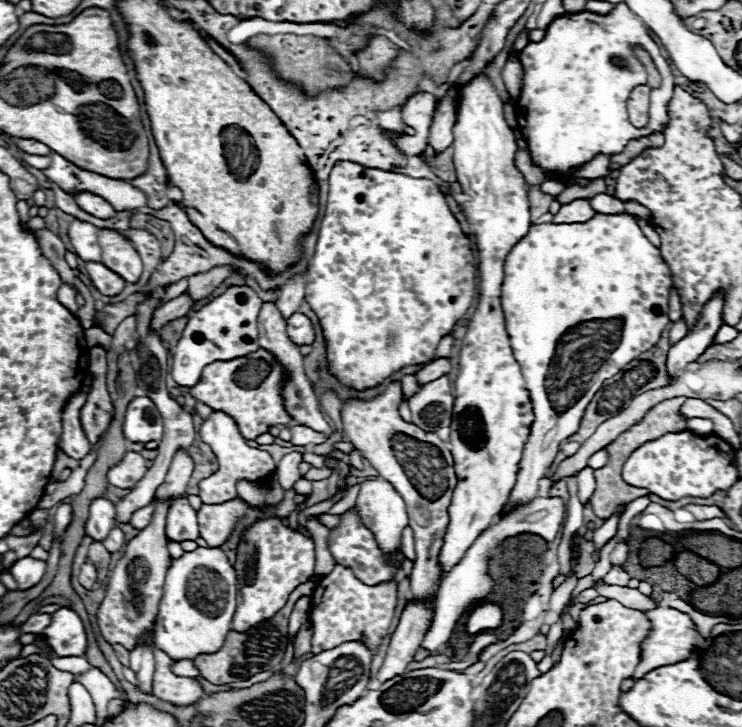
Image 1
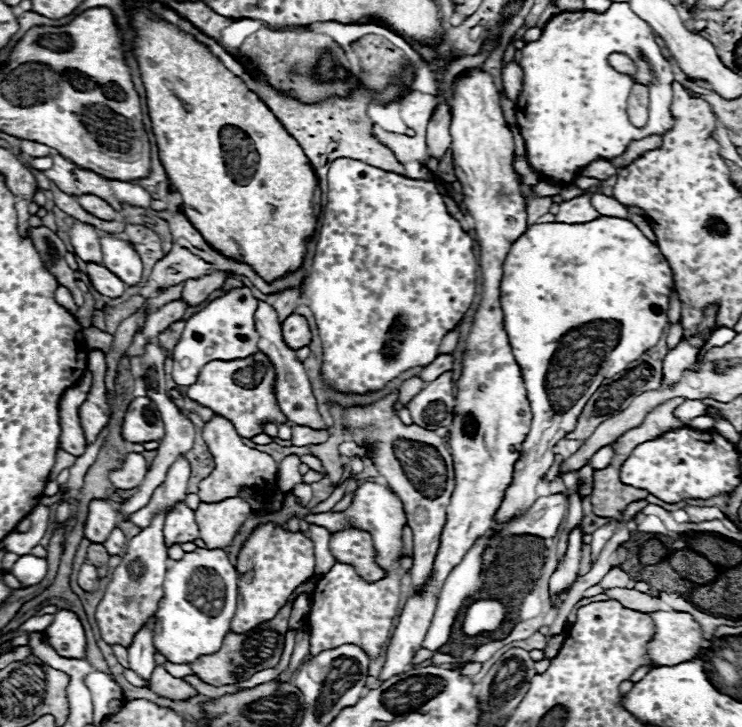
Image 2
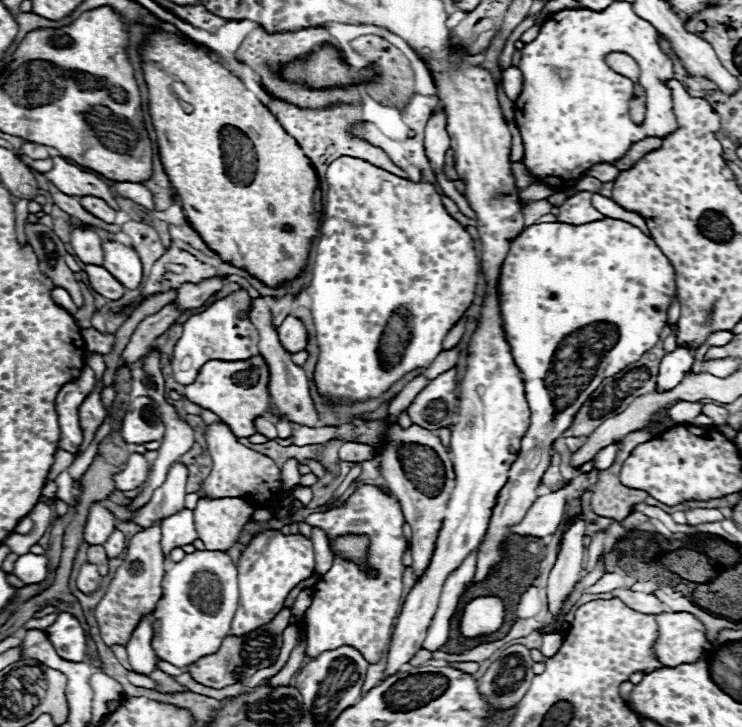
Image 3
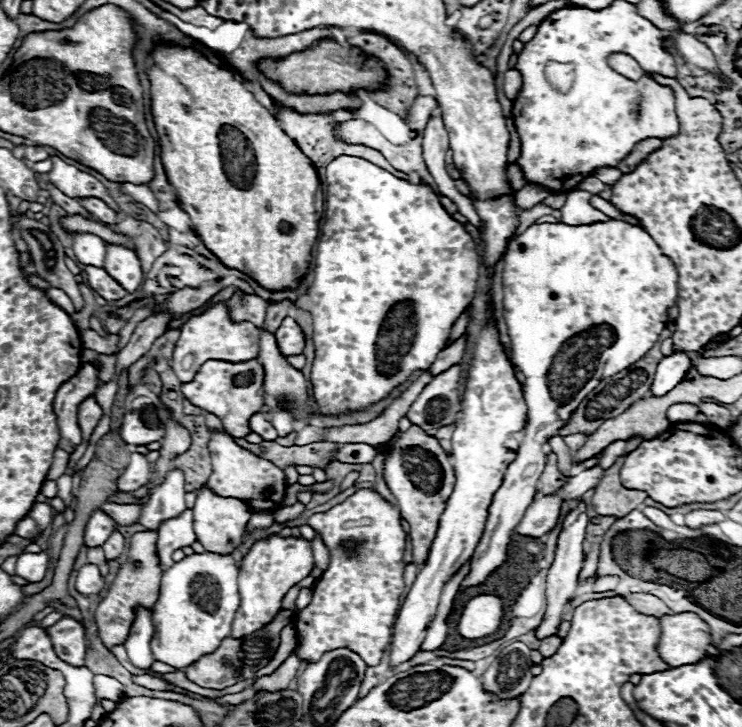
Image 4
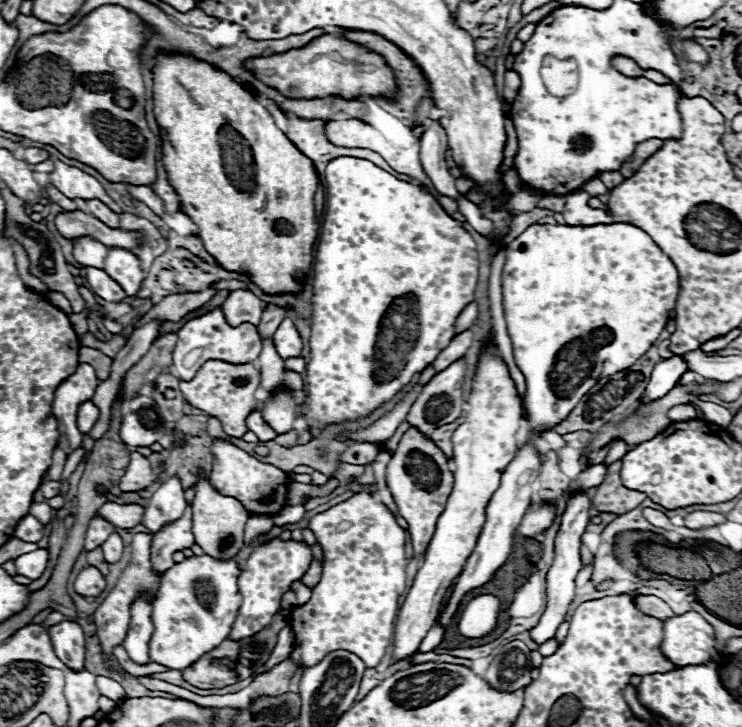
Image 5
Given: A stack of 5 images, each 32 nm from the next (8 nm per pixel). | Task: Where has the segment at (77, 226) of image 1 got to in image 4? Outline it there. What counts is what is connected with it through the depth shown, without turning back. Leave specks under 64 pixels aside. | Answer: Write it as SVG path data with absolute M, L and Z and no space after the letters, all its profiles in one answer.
M74 246L74 256L80 264L94 264L98 268L104 266L106 246Z

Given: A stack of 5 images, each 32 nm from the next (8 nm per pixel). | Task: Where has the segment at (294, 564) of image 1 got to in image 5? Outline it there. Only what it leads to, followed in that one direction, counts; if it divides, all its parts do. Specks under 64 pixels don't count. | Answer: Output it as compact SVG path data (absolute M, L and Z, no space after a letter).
M272 540L268 544L258 546L248 558L244 572L238 578L238 588L242 592L242 608L238 610L236 622L228 638L244 640L246 636L254 636L254 632L260 632L262 628L266 628L272 622L272 616L280 610L282 594L290 590L292 580L302 578L310 560L312 560L312 552L304 542Z

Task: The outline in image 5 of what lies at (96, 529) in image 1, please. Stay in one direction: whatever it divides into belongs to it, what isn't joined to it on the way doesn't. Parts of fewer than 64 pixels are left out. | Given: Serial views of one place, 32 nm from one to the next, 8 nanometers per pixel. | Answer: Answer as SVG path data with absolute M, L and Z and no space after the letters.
M94 516L90 520L90 526L86 530L86 538L84 538L84 550L90 552L98 546L102 546L106 542L106 538L114 532L114 526L108 524L106 520L102 520L100 516Z

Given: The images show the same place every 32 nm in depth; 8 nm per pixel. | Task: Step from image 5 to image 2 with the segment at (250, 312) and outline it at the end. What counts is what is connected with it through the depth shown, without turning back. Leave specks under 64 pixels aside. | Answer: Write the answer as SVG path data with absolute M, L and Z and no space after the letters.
M258 300L258 308L256 308L256 314L254 314L254 324L256 324L256 328L258 328L258 348L270 358L270 364L274 366L274 372L276 372L274 394L276 394L276 402L278 402L278 406L282 408L284 416L286 416L290 422L300 424L300 426L328 428L328 426L322 422L322 416L318 414L316 400L314 400L314 394L312 394L312 388L310 388L310 382L308 382L308 376L306 376L304 366L294 358L296 352L290 350L290 348L284 344L284 340L282 340L282 330L280 330L282 324L278 324L278 316L276 316L274 308L268 306L266 302Z

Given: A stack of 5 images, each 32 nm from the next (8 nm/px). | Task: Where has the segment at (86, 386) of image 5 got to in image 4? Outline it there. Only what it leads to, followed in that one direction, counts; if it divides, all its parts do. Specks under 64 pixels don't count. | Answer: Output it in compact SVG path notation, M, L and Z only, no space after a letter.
M82 364L78 374L66 380L56 392L54 398L54 414L58 418L60 428L60 442L58 448L72 454L78 444L82 444L82 432L78 428L78 406L82 400L90 398L98 388L100 380L92 364Z

